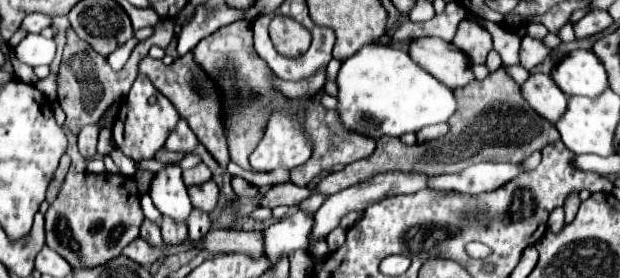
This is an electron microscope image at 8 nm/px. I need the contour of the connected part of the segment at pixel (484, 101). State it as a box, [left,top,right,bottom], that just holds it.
[317,68,559,194]

